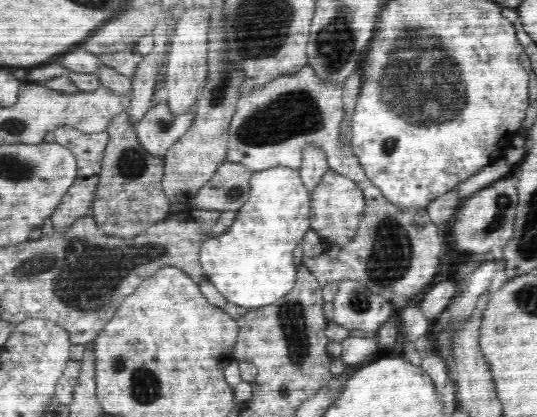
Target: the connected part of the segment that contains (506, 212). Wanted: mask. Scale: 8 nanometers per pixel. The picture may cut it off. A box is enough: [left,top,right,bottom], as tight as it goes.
[449,174,518,253]

